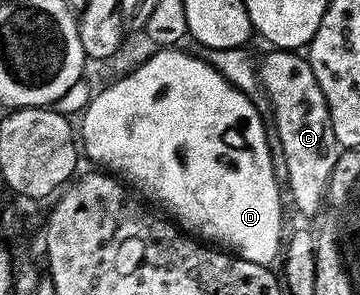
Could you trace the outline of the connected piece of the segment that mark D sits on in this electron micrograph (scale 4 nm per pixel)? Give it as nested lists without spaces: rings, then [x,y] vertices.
[[[158,48],[153,51],[151,58],[146,58],[131,74],[115,80],[111,86],[106,86],[86,106],[82,114],[82,130],[80,126],[80,150],[95,162],[95,167],[125,180],[147,203],[155,202],[157,209],[163,215],[169,216],[185,233],[201,240],[206,244],[213,244],[223,251],[229,252],[237,257],[248,260],[252,264],[270,266],[273,258],[279,257],[283,246],[280,242],[281,230],[281,208],[280,188],[273,172],[272,156],[269,152],[269,142],[266,139],[266,129],[260,120],[260,112],[205,57],[197,58],[194,54],[185,54],[182,48]]]

